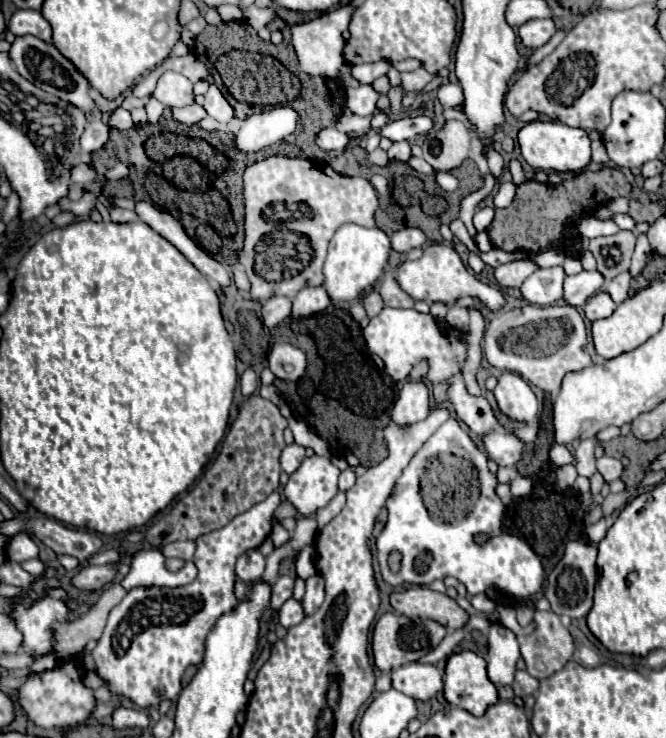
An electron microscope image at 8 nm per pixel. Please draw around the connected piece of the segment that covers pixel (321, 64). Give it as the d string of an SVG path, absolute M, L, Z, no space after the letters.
M352 1L334 9L334 11L328 11L324 15L320 15L318 19L312 19L312 21L306 21L306 23L298 23L298 25L290 25L290 33L292 33L292 45L294 45L294 51L296 51L296 57L298 57L298 63L300 63L300 69L308 75L318 75L318 77L332 77L340 71L340 67L344 65L344 57L342 57L342 51L344 51L344 37L342 33L348 29L348 23L352 19L352 13L354 13L354 7L352 7Z

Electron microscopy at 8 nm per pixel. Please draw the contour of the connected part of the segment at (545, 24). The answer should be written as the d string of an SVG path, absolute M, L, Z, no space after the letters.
M530 19L528 23L520 25L518 29L518 37L522 41L522 45L526 45L528 49L538 49L544 43L548 43L548 39L556 33L556 27L552 23L552 19Z

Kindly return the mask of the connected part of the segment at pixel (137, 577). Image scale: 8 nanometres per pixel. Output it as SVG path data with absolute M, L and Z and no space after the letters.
M140 549L132 555L130 571L120 585L124 589L134 587L182 587L196 579L196 565L186 561L180 571L168 571L164 567L164 555L158 549Z

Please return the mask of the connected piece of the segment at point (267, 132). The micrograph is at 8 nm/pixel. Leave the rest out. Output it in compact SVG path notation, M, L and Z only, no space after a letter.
M288 105L274 107L272 111L254 113L234 135L234 147L242 153L256 153L292 135L296 129L296 121L298 113Z

